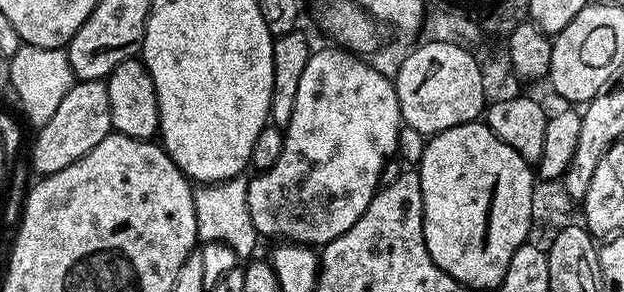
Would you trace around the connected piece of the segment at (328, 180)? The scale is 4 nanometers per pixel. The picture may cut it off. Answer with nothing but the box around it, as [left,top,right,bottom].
[248,48,403,248]

